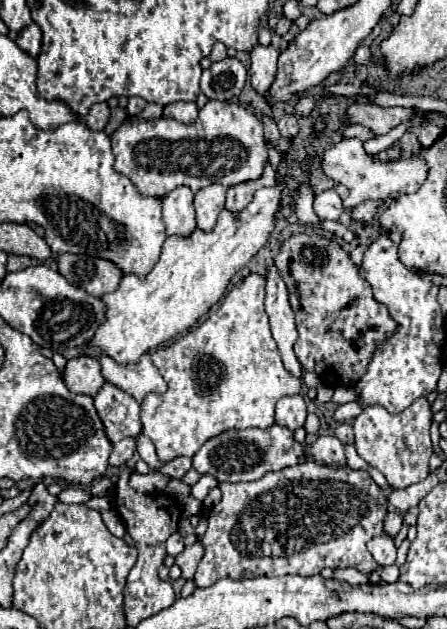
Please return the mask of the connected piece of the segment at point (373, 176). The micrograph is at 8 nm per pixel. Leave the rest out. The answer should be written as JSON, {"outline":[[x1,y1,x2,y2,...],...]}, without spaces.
{"outline":[[348,138,342,140,338,144,332,144,324,156,322,156,322,172,332,178,334,182,344,184,350,190,350,196,346,198,344,208,354,208,360,202,368,200,368,198,388,198,388,200,398,200,398,196,410,194,410,192,418,192,418,188,426,182,426,160,422,160,422,156,416,152,410,158,404,160,396,160,394,164,378,164,372,162,372,158,364,152,362,140,358,138]]}

